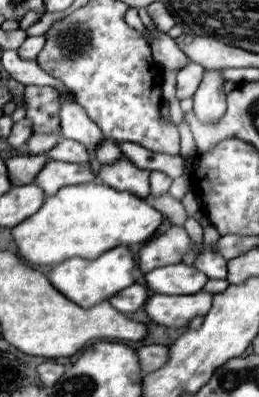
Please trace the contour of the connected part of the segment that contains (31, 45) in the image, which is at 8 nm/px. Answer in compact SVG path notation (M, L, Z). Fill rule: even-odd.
M28 37L20 49L18 49L18 55L24 57L24 59L36 59L38 51L44 47L44 37Z

